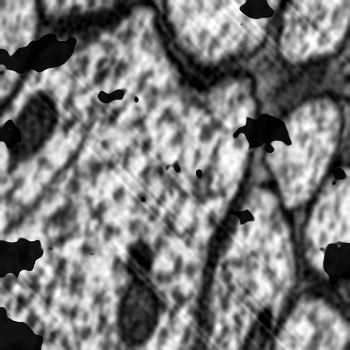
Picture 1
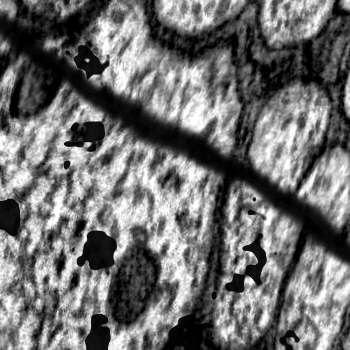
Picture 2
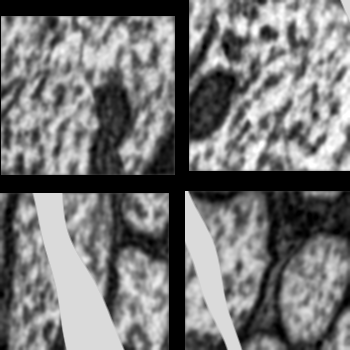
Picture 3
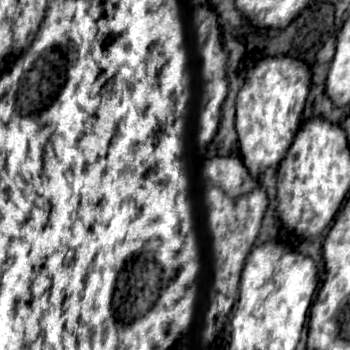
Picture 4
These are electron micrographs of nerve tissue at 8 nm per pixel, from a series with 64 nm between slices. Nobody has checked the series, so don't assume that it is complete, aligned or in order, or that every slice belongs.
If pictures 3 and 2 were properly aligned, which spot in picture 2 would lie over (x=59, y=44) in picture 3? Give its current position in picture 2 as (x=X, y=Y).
(x=76, y=168)

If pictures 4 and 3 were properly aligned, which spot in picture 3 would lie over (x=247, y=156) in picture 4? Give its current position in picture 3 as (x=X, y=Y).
(x=287, y=326)

